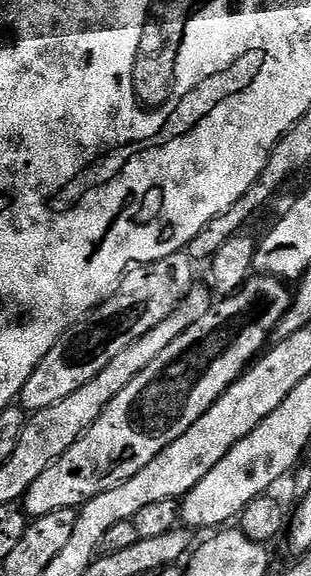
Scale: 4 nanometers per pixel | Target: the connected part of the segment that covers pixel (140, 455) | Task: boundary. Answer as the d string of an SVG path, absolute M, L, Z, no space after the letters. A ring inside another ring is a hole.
M255 274L239 291L220 299L201 322L189 326L173 346L153 358L105 406L101 418L45 474L38 476L21 501L23 511L34 518L53 514L53 510L78 510L85 502L97 498L97 494L105 494L105 490L133 478L141 466L149 466L169 442L177 442L225 394L227 387L255 363L289 310L292 295L292 289L276 276Z

